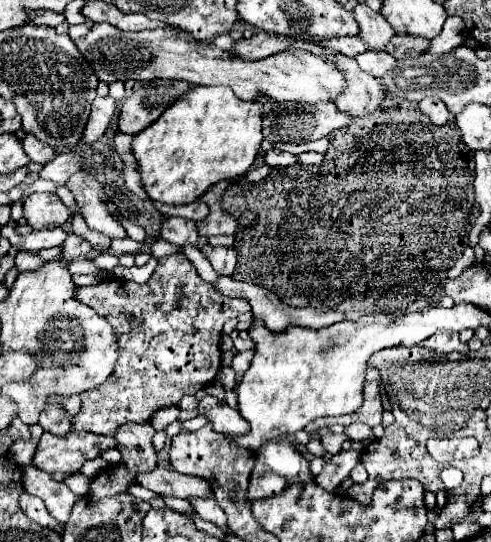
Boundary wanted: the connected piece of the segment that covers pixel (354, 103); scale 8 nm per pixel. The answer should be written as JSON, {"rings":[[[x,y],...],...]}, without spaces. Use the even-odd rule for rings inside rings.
{"rings":[[[336,55],[332,63],[340,73],[344,73],[344,79],[346,79],[346,87],[334,99],[334,103],[342,111],[350,113],[352,117],[362,117],[372,113],[384,99],[384,89],[380,81],[368,75],[366,71],[362,71],[352,57]]]}

